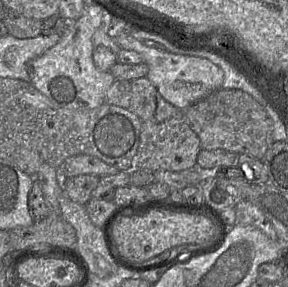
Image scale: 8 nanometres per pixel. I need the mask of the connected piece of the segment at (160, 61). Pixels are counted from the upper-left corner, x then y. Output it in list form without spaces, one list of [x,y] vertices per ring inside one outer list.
[[[119,35],[112,38],[120,49],[132,50],[144,58],[149,67],[147,78],[157,88],[160,95],[180,111],[222,89],[223,70],[206,58],[173,54],[144,45],[131,35]]]

